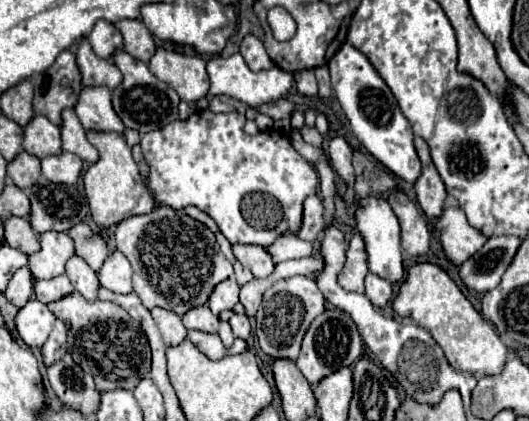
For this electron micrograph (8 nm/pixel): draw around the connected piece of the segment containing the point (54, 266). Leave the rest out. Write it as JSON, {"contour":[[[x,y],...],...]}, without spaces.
{"contour":[[[66,232],[40,234],[40,250],[28,254],[28,268],[34,278],[54,278],[64,272],[66,260],[74,256],[74,242]]]}

